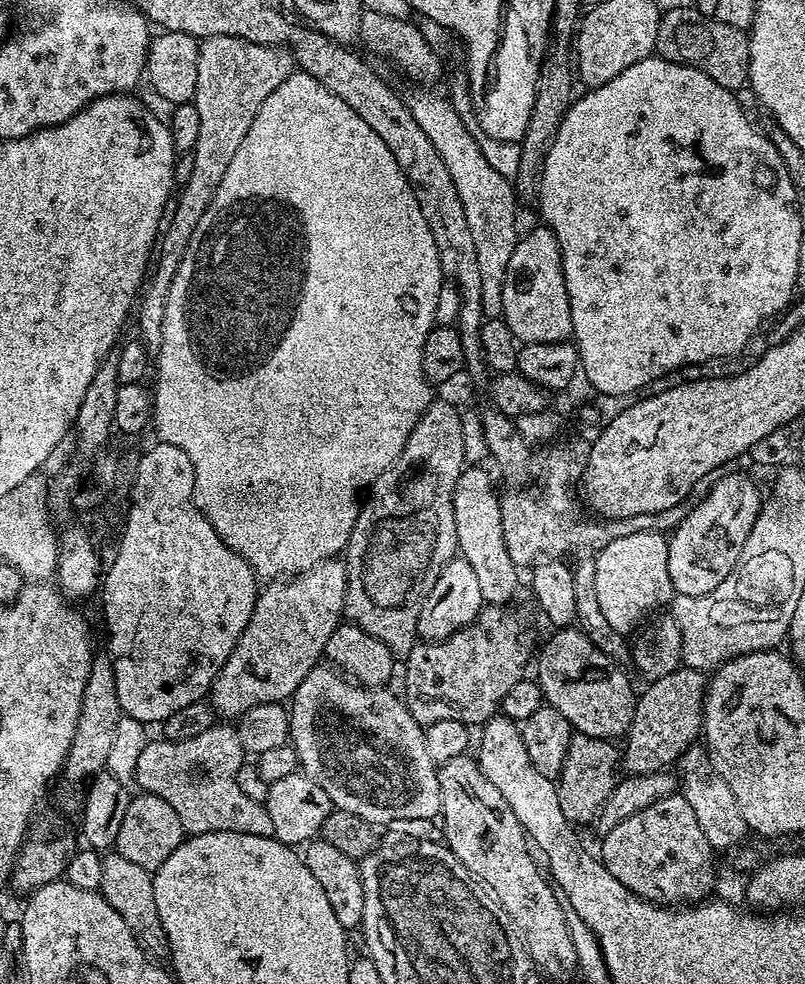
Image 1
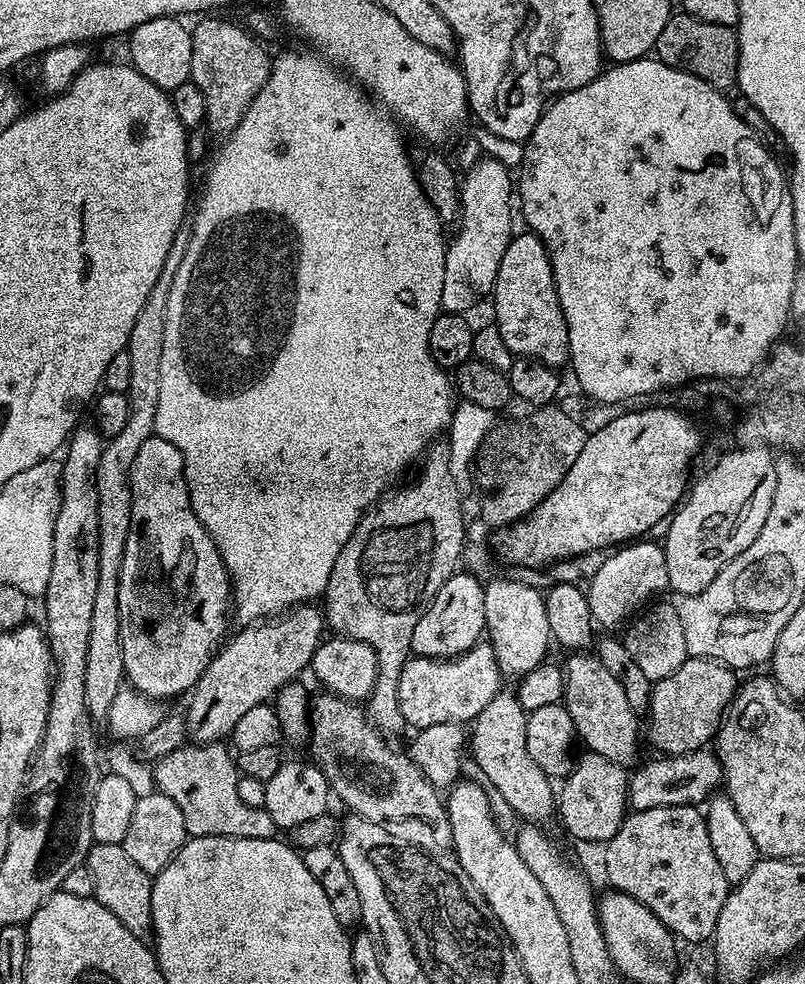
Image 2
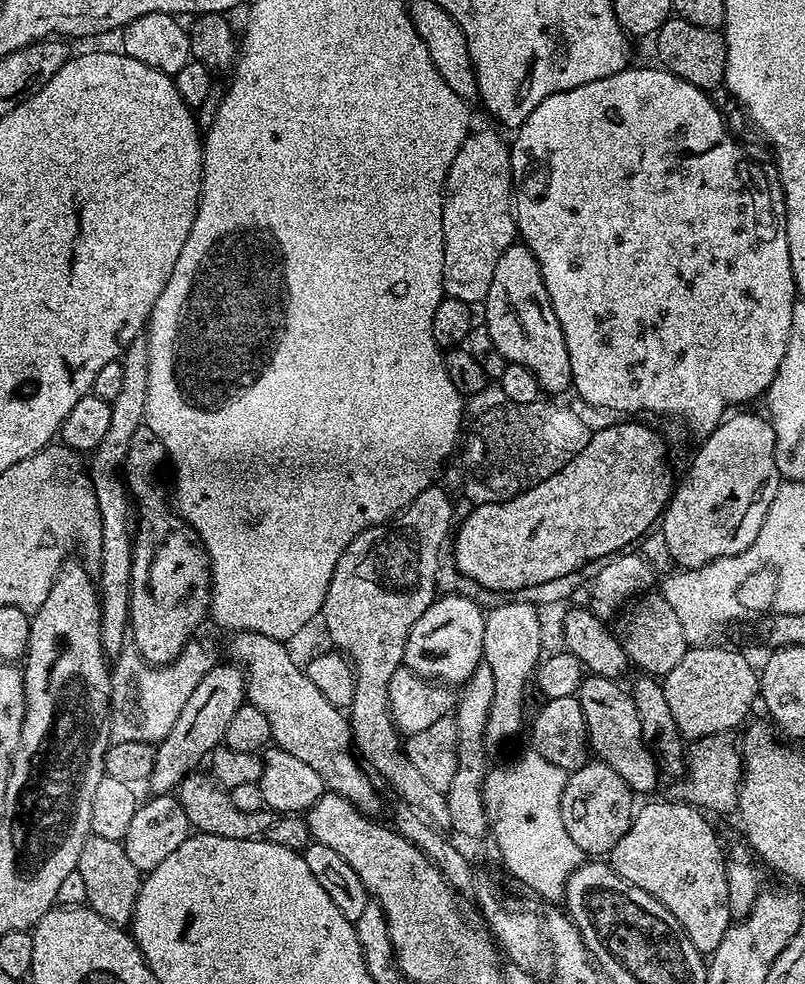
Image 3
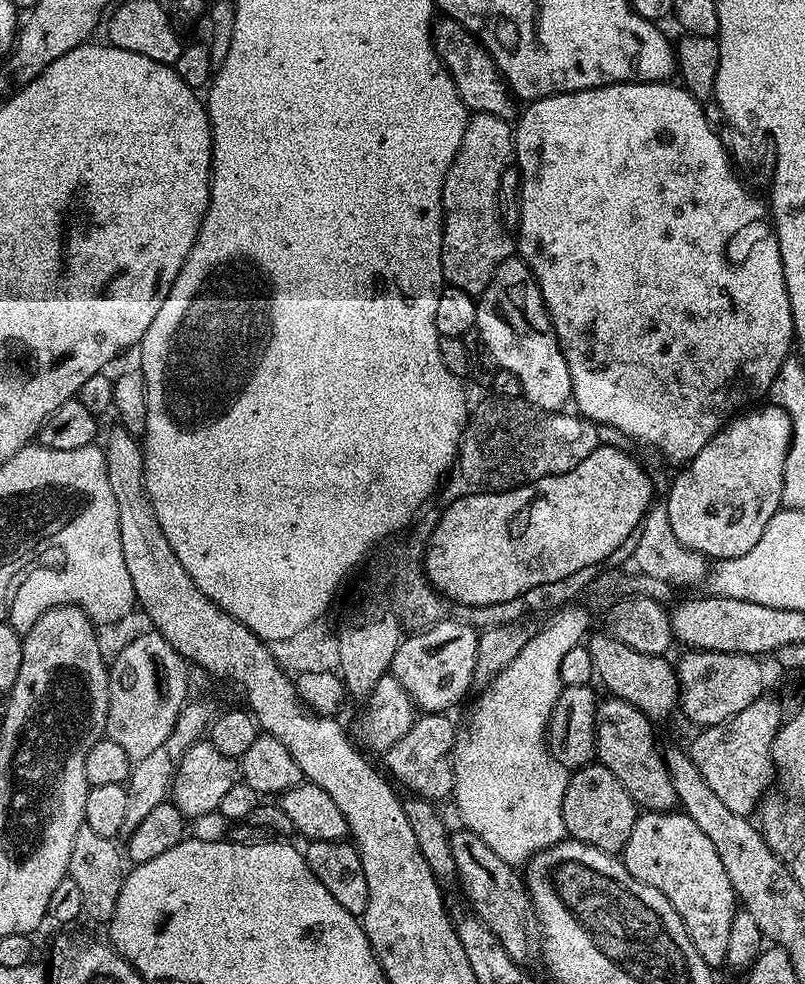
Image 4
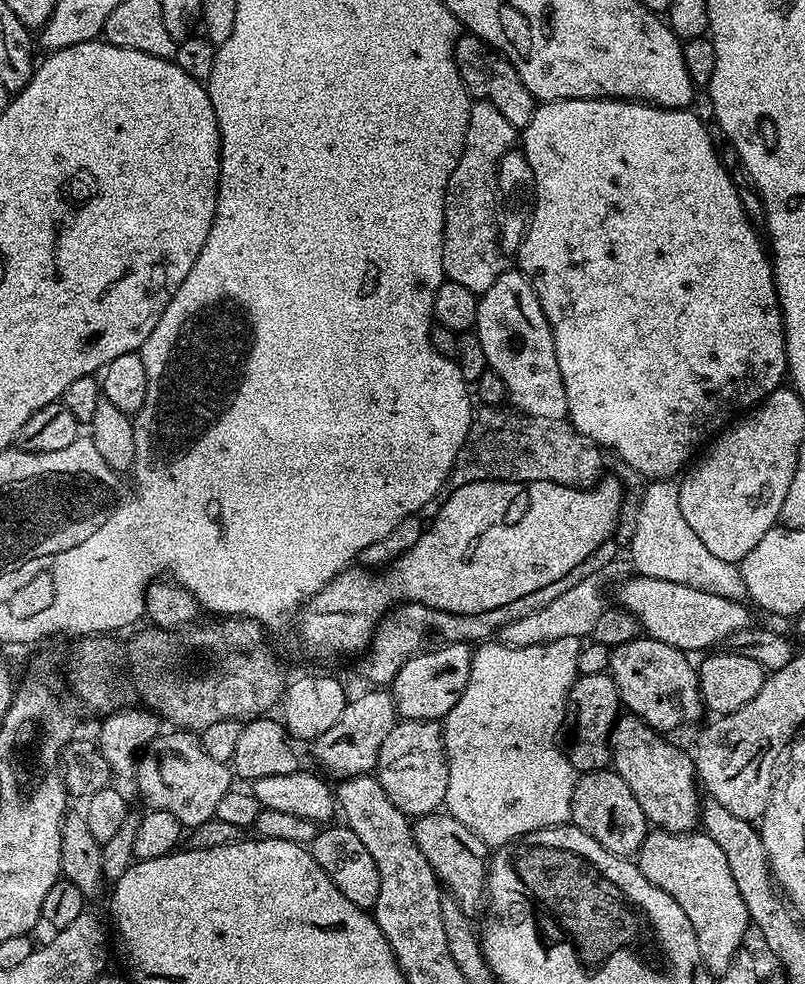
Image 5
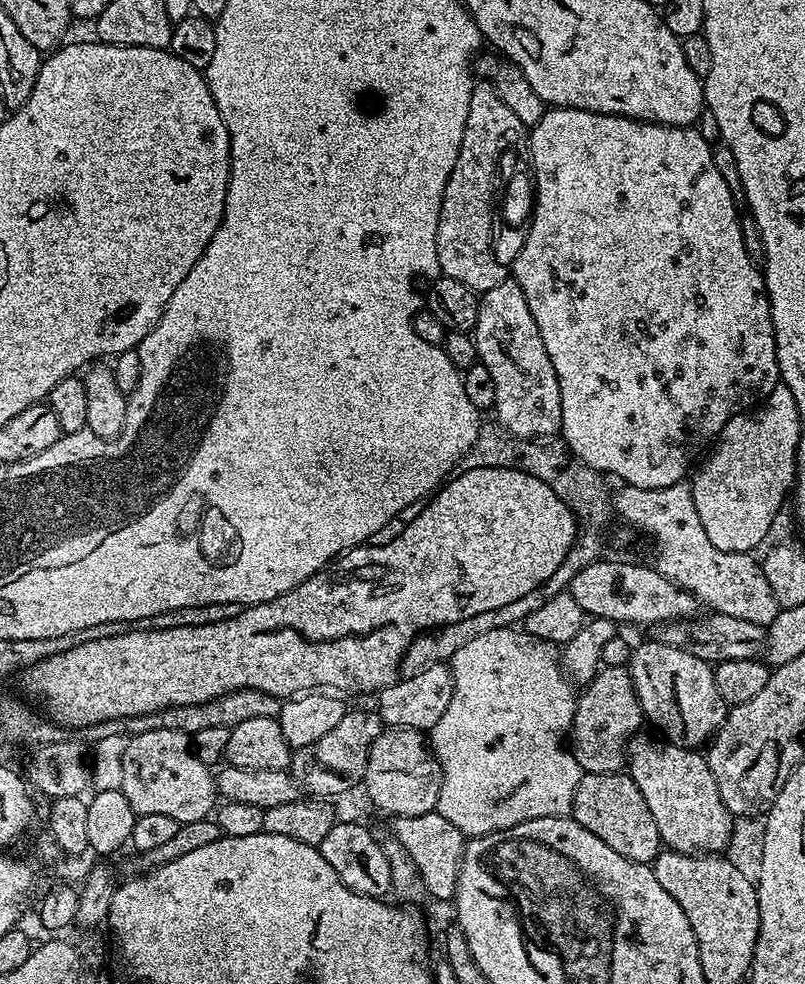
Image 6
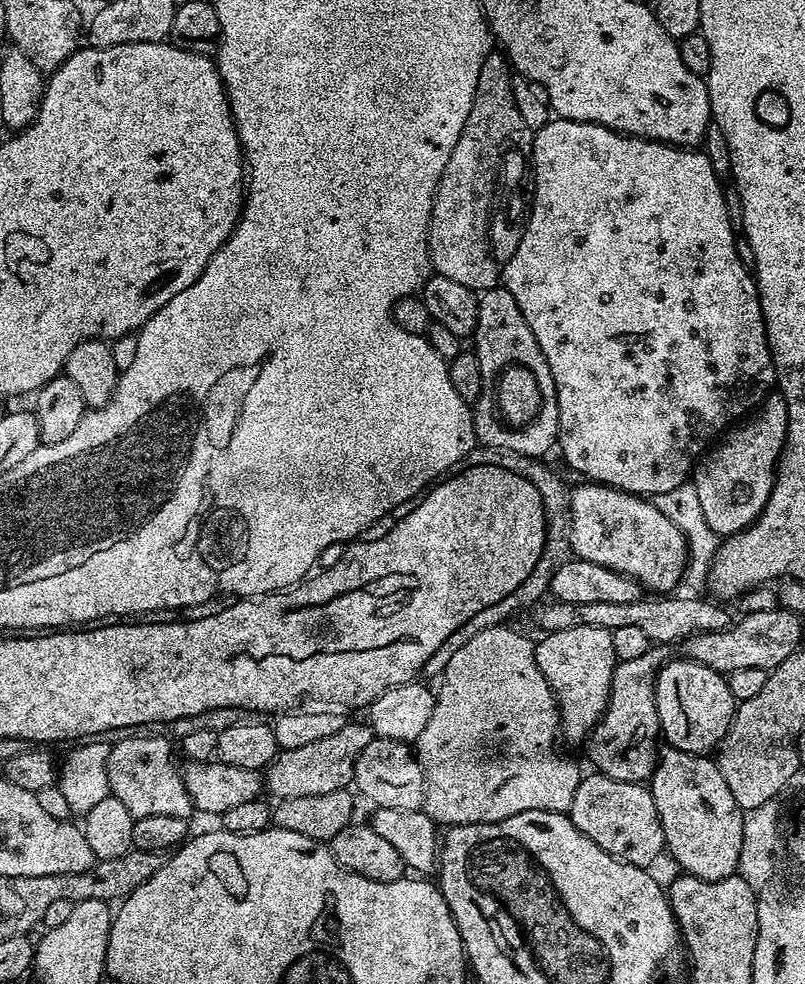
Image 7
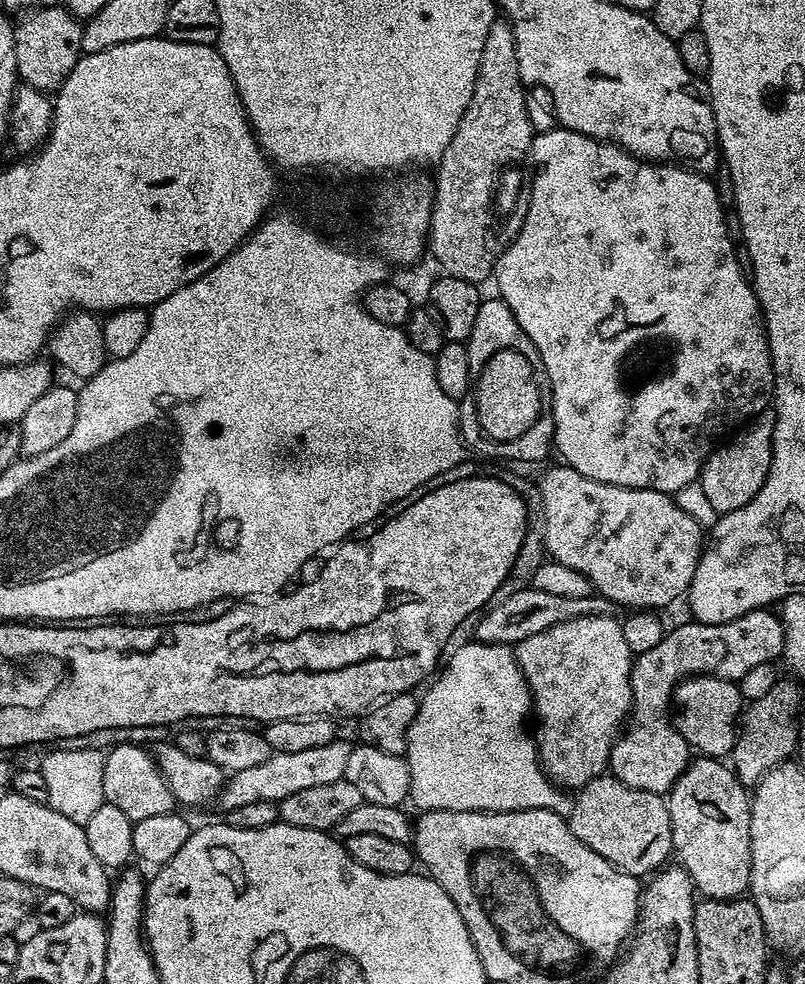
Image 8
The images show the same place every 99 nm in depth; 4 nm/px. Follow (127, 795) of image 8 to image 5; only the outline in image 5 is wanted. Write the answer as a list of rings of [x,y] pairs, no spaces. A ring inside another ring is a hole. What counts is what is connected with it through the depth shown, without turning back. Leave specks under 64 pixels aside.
[[[164,730],[140,753],[135,780],[149,809],[166,810],[166,814],[174,814],[185,829],[191,830],[215,817],[222,794],[233,787],[234,773],[228,764],[210,758],[210,754],[202,750],[199,735],[183,730]]]

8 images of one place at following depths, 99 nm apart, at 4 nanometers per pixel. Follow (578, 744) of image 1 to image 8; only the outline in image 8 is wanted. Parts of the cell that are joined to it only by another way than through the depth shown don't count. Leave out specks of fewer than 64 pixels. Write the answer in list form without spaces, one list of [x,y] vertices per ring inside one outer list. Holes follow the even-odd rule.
[[[605,774],[586,782],[586,786],[575,793],[572,812],[566,819],[574,838],[578,838],[578,842],[582,842],[582,846],[590,846],[590,850],[594,850],[594,854],[602,854],[602,858],[606,858],[606,862],[610,862],[618,870],[631,876],[647,877],[665,867],[673,855],[672,827],[670,826],[667,799],[661,794],[634,790],[634,786],[626,786],[626,782],[622,782],[617,776]]]

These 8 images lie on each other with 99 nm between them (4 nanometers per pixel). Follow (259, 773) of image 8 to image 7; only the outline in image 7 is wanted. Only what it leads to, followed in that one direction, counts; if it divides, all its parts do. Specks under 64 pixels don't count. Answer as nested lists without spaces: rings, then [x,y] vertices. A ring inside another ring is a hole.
[[[345,722],[342,730],[330,734],[327,738],[322,738],[319,742],[309,742],[307,746],[298,746],[298,750],[280,750],[276,753],[275,760],[268,765],[262,776],[262,784],[269,797],[276,800],[285,800],[286,798],[306,798],[310,794],[330,794],[330,790],[342,790],[348,788],[353,783],[352,775],[358,762],[358,754],[370,746],[374,739],[372,729],[367,723],[352,724]]]

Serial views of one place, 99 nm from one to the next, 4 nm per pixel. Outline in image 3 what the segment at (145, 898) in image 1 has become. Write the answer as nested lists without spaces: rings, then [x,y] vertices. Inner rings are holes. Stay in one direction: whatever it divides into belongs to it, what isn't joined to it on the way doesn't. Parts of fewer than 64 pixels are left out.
[[[89,834],[82,846],[82,854],[78,854],[76,871],[82,874],[86,885],[87,907],[93,908],[111,924],[124,926],[131,921],[132,905],[140,893],[142,874],[130,863],[130,858],[126,858],[126,850],[121,841]]]

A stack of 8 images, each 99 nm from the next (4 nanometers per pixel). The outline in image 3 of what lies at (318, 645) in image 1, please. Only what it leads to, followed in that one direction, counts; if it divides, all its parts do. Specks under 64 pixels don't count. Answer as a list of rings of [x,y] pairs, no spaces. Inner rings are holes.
[[[231,662],[217,663],[215,668],[203,673],[194,683],[194,694],[190,694],[178,722],[170,726],[170,734],[156,745],[156,757],[148,771],[146,786],[152,796],[167,796],[175,793],[180,783],[197,771],[200,763],[211,757],[215,748],[221,747],[226,726],[234,718],[234,710],[245,703],[244,673]]]

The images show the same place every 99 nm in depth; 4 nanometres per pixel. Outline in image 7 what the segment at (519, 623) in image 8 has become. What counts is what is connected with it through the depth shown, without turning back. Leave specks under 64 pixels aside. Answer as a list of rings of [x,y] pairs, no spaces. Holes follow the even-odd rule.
[[[660,594],[655,598],[641,598],[634,602],[586,602],[582,606],[574,606],[570,602],[552,600],[544,602],[535,609],[536,620],[544,627],[545,633],[558,630],[570,630],[574,626],[598,626],[612,633],[618,626],[642,626],[646,638],[650,638],[653,645],[672,646],[672,643],[689,640],[692,636],[717,632],[728,627],[730,617],[719,603],[711,599],[699,600],[698,595],[680,596],[681,594]]]

